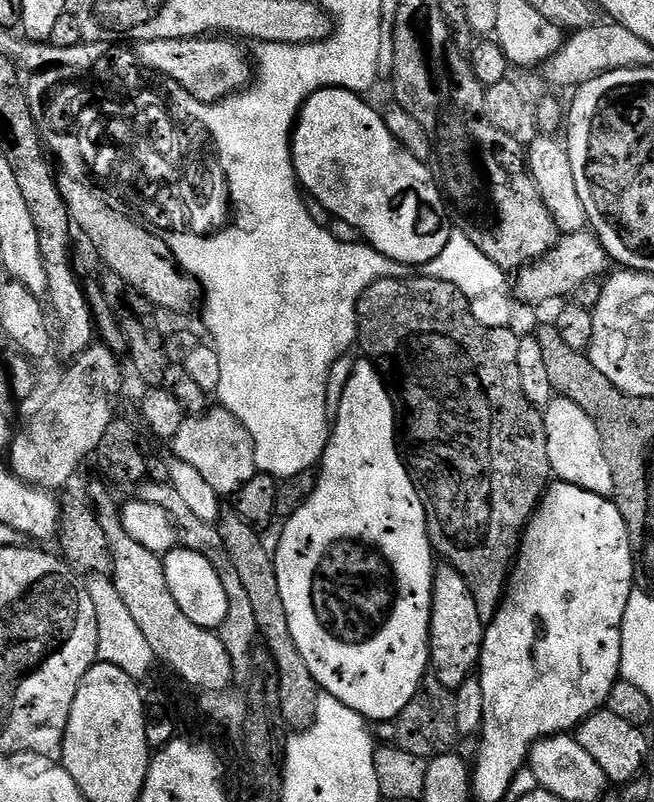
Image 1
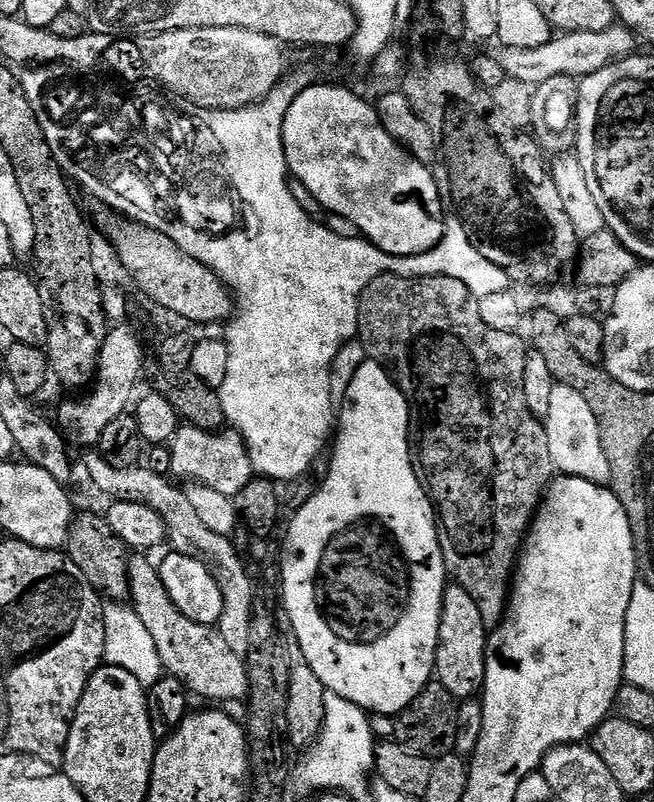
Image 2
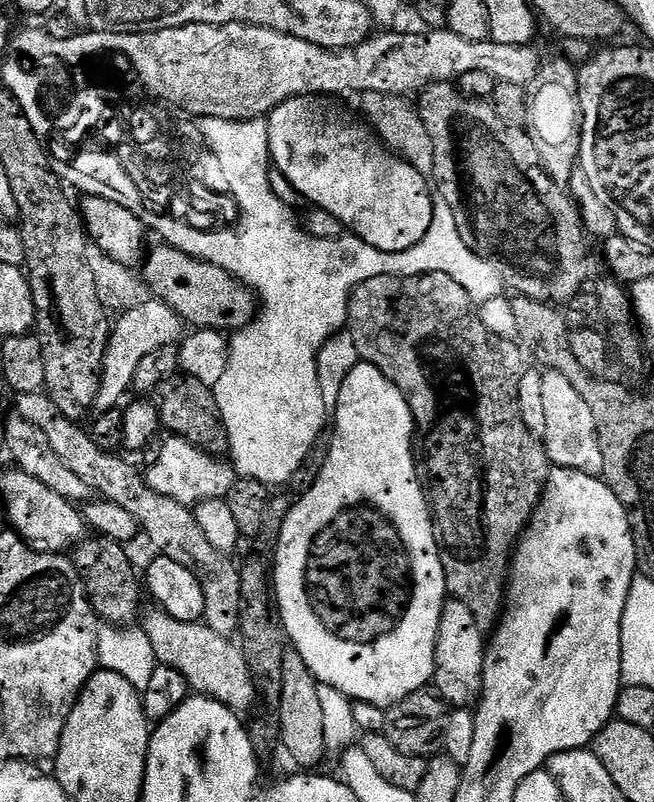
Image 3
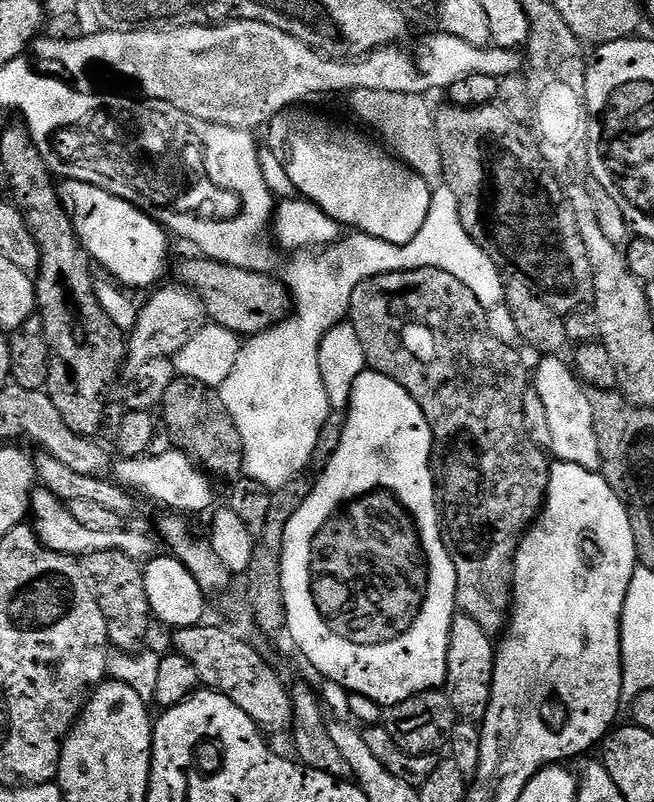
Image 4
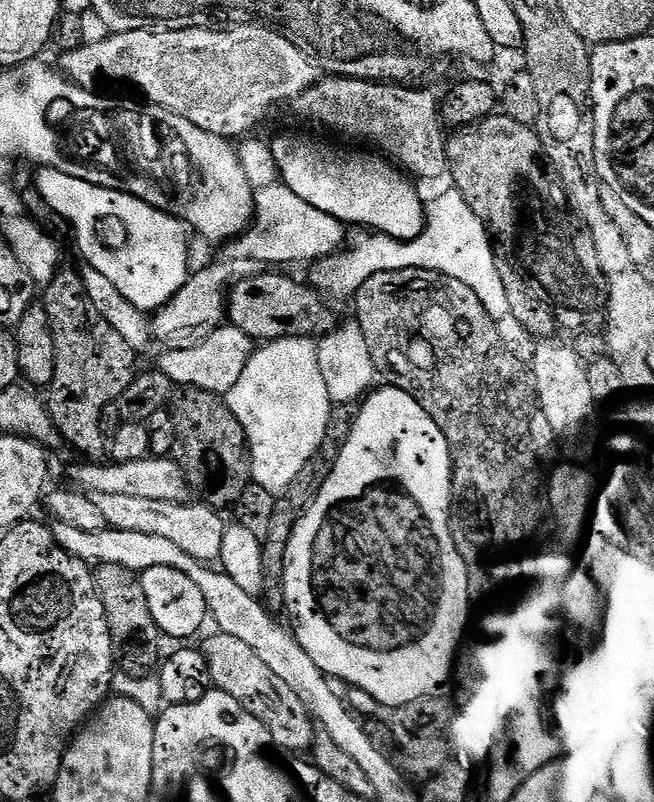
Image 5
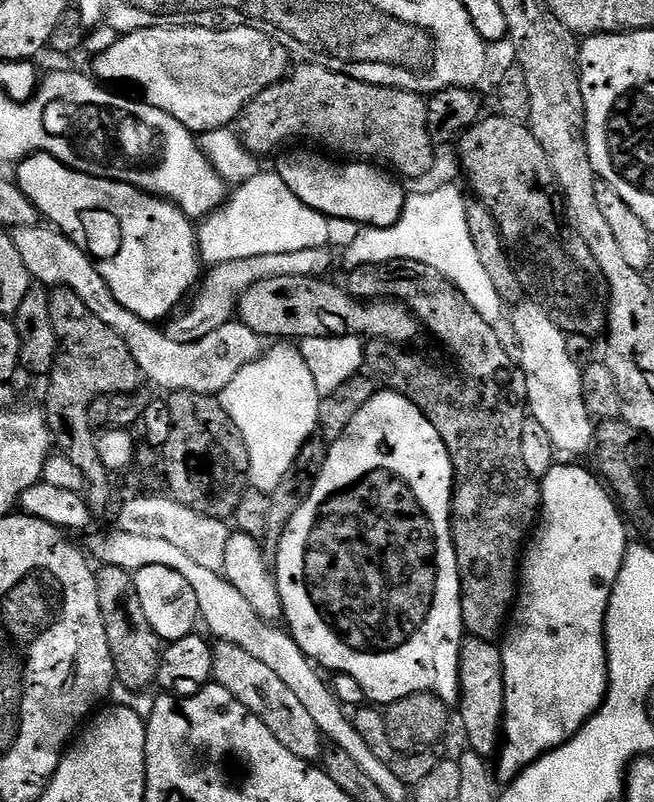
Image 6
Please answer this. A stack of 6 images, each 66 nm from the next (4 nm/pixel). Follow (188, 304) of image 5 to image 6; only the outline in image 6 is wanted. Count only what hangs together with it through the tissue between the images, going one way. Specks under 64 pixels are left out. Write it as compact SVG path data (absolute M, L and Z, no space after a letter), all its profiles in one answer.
M327 247L294 250L290 254L258 254L254 258L242 258L238 262L226 262L209 267L203 273L191 297L192 309L189 312L181 311L175 318L167 321L168 337L174 342L189 344L214 334L222 326L233 323L240 306L240 299L248 293L250 286L274 277L323 277L332 268L332 253L334 253L333 249Z

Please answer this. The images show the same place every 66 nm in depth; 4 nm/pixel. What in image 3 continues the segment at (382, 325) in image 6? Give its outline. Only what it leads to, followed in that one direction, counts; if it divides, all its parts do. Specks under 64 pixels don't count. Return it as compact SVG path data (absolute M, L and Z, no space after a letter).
M160 242L157 245L143 261L142 277L155 299L170 305L193 329L232 334L256 319L258 297L247 284L217 264L194 258L173 244Z

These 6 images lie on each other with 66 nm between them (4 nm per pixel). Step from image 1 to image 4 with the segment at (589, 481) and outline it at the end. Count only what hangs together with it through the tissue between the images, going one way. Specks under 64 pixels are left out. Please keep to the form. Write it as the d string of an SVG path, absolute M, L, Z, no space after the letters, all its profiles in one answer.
M545 355L534 368L534 391L542 398L546 419L550 422L550 452L559 462L570 462L591 472L600 472L600 451L594 432L593 411L590 408L586 388L575 371L560 361L559 355Z

